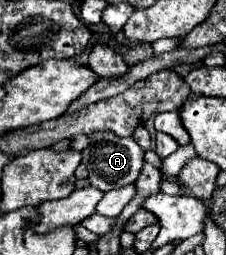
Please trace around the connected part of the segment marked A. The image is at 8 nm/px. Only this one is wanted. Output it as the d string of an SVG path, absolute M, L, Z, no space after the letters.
M93 131L87 137L91 143L81 151L81 165L89 169L91 187L97 187L101 191L121 189L125 185L131 185L139 177L143 165L143 149L135 143L135 139L119 137L113 131Z

